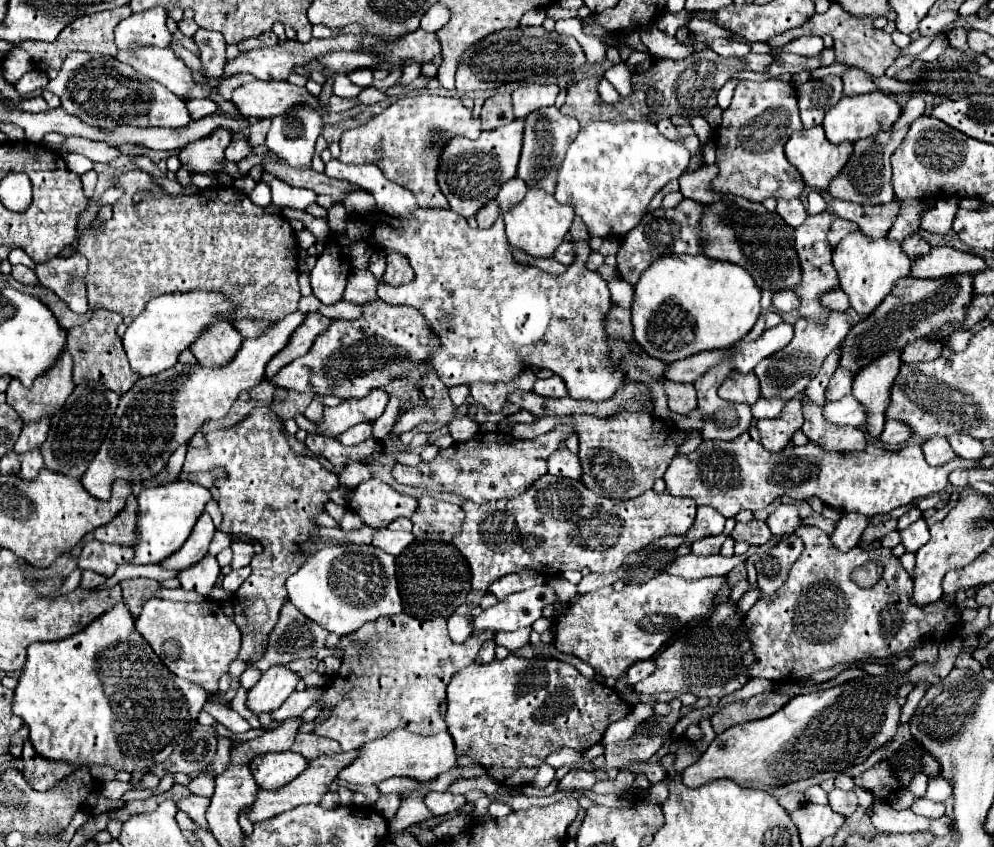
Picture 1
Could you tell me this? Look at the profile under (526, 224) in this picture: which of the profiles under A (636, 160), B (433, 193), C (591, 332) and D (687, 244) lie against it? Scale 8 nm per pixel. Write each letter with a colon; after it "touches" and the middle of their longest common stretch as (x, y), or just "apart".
A: touches (565, 202)
B: apart
C: touches (505, 231)
D: apart

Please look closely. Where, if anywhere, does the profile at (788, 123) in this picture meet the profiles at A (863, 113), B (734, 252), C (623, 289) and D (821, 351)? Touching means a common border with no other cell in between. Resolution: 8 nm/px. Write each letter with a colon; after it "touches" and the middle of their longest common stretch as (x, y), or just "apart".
A: apart
B: touches (743, 197)
C: apart
D: apart

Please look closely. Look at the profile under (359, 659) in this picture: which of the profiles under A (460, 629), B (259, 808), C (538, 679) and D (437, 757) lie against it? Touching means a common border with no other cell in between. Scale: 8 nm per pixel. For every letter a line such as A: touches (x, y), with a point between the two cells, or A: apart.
A: touches (451, 639)
B: touches (349, 751)
C: touches (445, 692)
D: touches (404, 729)

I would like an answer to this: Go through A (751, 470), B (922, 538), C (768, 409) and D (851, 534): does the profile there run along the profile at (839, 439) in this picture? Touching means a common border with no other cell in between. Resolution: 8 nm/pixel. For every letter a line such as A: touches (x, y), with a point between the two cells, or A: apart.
A: touches (837, 450)
B: apart
C: apart
D: apart

